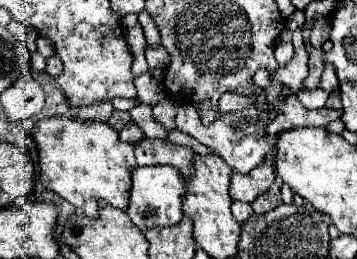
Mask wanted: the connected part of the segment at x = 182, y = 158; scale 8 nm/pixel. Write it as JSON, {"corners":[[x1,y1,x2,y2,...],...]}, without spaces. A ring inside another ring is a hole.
{"corners":[[142,139,134,145,138,165,174,165,184,177,192,175,194,165,194,151,182,145,174,145,162,139]]}

